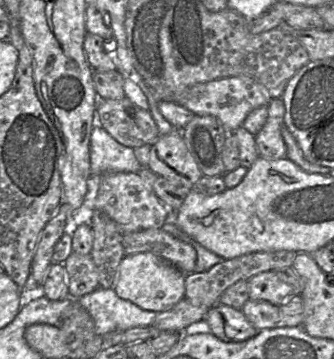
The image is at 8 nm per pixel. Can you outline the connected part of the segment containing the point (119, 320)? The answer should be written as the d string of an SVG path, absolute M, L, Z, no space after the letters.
M97 287L77 301L91 316L95 335L102 338L132 328L152 326L158 314L120 299L113 288Z

